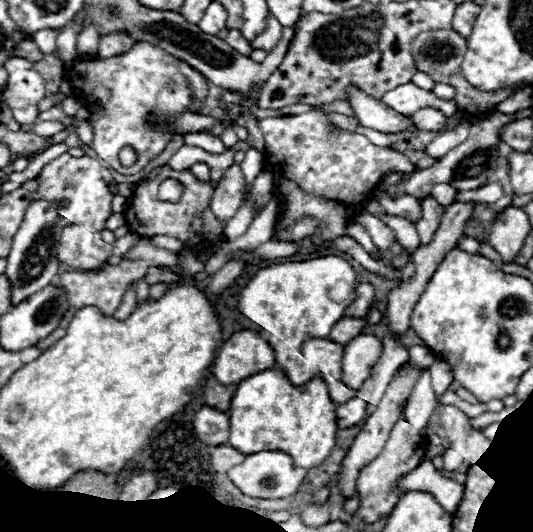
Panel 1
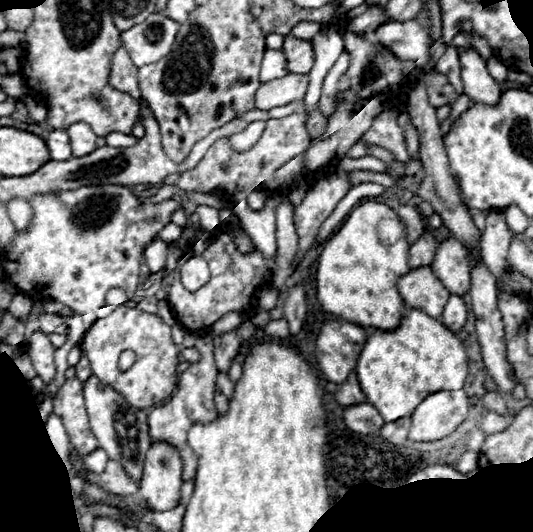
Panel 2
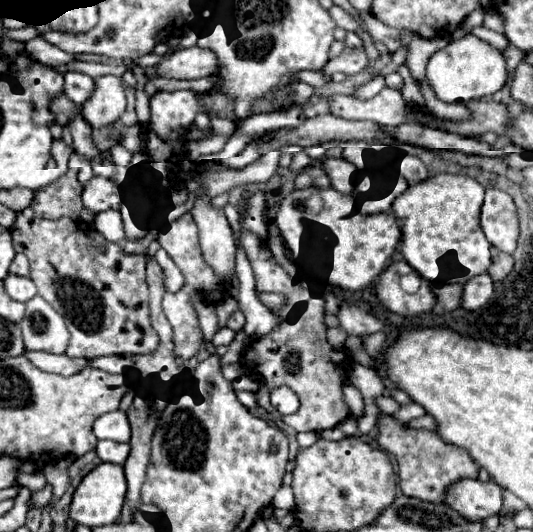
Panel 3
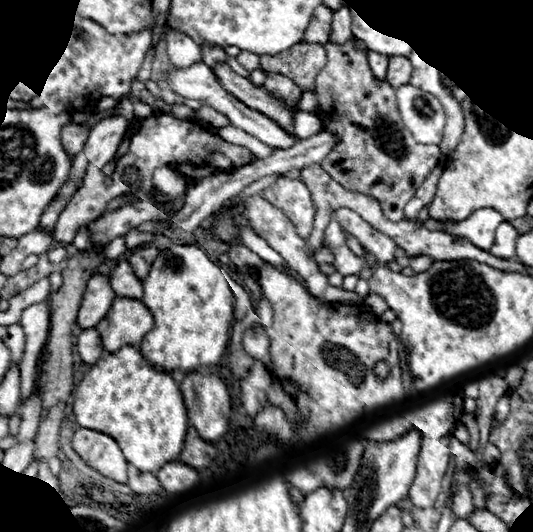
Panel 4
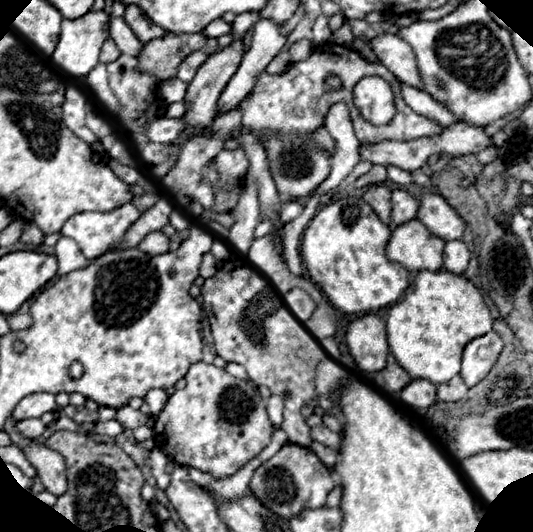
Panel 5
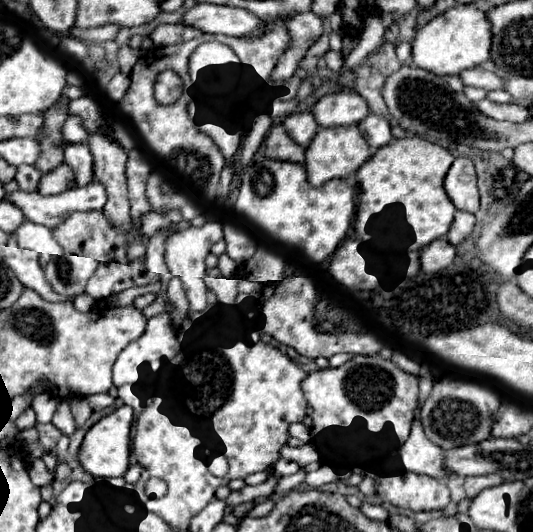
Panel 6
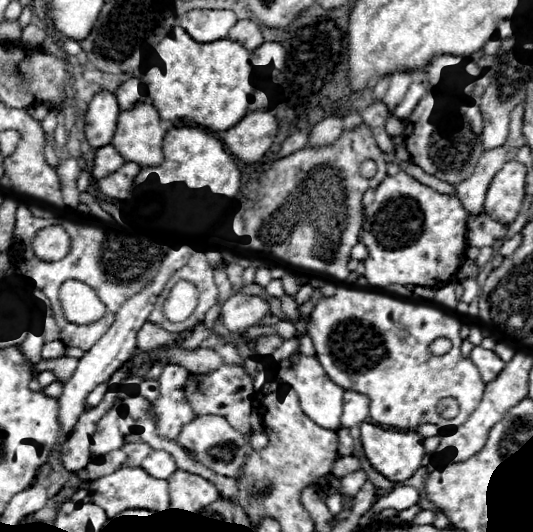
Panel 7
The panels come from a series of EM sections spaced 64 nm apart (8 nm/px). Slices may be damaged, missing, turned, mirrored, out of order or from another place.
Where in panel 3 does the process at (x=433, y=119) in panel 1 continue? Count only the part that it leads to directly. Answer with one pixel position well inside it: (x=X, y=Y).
(x=101, y=194)

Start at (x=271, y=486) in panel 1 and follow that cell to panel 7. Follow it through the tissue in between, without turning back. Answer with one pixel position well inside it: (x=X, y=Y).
(x=203, y=24)

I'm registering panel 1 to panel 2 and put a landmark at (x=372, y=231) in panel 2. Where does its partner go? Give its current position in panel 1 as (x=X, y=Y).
(x=327, y=281)

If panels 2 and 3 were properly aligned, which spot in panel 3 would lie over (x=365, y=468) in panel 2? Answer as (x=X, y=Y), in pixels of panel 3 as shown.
(x=527, y=307)

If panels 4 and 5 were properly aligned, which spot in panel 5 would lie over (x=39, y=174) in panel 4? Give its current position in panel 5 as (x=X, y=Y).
(x=444, y=82)

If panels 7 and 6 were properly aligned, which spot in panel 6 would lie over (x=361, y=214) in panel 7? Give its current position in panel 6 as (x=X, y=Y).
(x=371, y=349)

